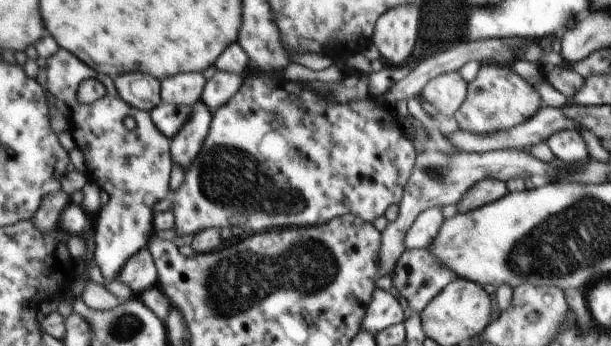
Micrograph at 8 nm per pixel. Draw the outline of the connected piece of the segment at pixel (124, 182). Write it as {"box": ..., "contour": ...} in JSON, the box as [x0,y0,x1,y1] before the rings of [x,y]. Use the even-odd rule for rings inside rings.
{"box":[47,48,176,281],"contour":[[[61,48],[55,56],[47,61],[47,86],[49,91],[59,99],[62,99],[70,108],[72,120],[69,130],[73,134],[76,146],[86,153],[86,165],[90,180],[98,184],[110,195],[110,201],[99,213],[94,225],[96,263],[108,281],[114,281],[120,277],[128,261],[142,249],[150,245],[150,241],[157,233],[154,207],[157,203],[169,197],[172,193],[172,169],[176,169],[176,163],[172,161],[171,143],[173,137],[164,135],[163,130],[156,125],[151,112],[134,107],[128,103],[116,85],[116,81],[110,75],[98,73],[97,69],[90,67],[76,53]],[[88,79],[100,79],[108,87],[108,95],[96,103],[82,103],[78,99],[80,87]]]}

